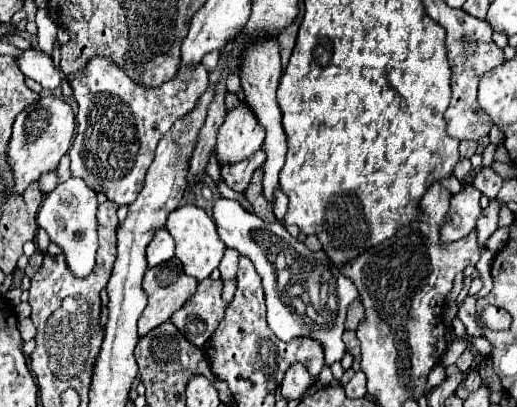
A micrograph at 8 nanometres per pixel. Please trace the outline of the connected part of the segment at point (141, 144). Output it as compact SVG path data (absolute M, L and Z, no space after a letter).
M40 49L22 51L16 63L24 77L38 81L44 89L56 89L62 81L72 87L80 107L76 115L76 137L68 153L72 159L72 175L84 179L90 189L104 193L118 205L130 205L138 197L158 141L178 117L188 115L196 107L210 83L210 73L202 63L178 69L172 81L166 81L156 89L132 81L116 63L104 57L88 59L88 65L72 75L62 73L52 57Z

